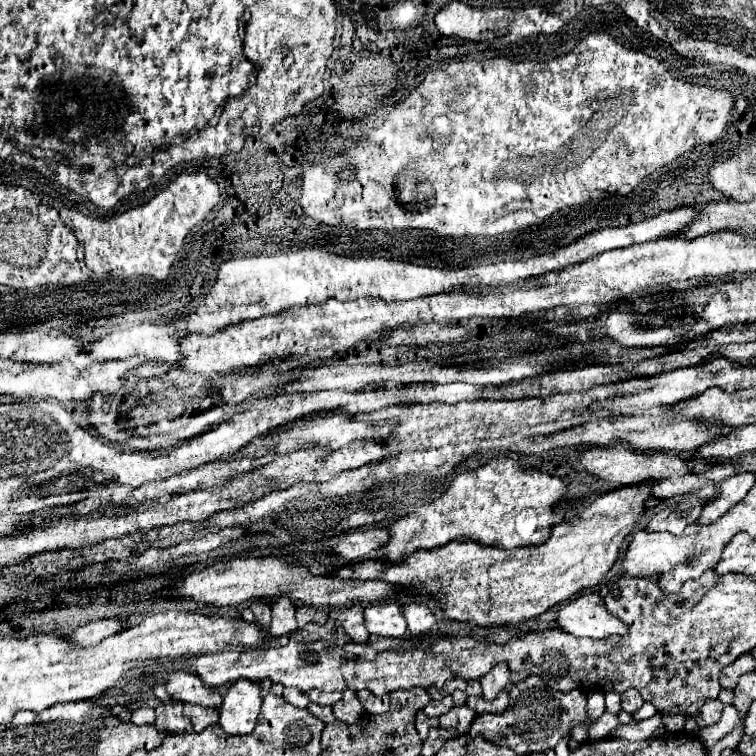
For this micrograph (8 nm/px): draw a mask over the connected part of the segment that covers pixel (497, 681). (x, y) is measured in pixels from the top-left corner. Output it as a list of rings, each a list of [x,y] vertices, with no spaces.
[[[499,662],[495,668],[491,668],[491,672],[487,672],[485,676],[481,676],[481,688],[483,688],[483,700],[493,700],[509,682],[509,668],[507,664]]]

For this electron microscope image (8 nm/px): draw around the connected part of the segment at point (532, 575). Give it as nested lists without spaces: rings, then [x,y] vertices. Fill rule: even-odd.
[[[643,482],[643,484],[633,484],[633,486],[623,486],[623,488],[617,488],[617,490],[611,490],[611,492],[605,492],[601,496],[595,498],[593,504],[589,504],[581,514],[577,514],[575,518],[559,524],[559,526],[553,526],[551,528],[551,536],[543,542],[543,544],[537,544],[537,546],[525,546],[525,548],[515,548],[515,550],[505,550],[505,548],[495,548],[495,546],[483,546],[483,544],[477,544],[477,542],[471,542],[471,540],[465,540],[465,542],[451,542],[451,544],[445,544],[445,546],[439,546],[439,548],[433,548],[433,550],[427,550],[427,552],[413,552],[405,562],[399,562],[399,564],[385,564],[381,560],[365,560],[365,562],[359,562],[359,564],[351,564],[351,566],[345,566],[337,572],[333,572],[335,576],[339,578],[363,578],[363,580],[385,580],[385,582],[391,582],[391,584],[397,584],[397,586],[409,586],[409,588],[417,588],[417,590],[423,590],[423,592],[429,592],[433,596],[437,596],[441,608],[445,610],[447,618],[451,620],[459,620],[459,622],[473,622],[473,624],[481,624],[481,626],[519,626],[519,624],[525,624],[527,620],[543,614],[545,610],[561,604],[563,600],[569,600],[573,598],[579,590],[585,590],[585,588],[591,588],[595,584],[599,584],[605,574],[609,572],[609,568],[615,564],[617,556],[619,556],[619,548],[621,548],[621,542],[623,538],[635,528],[635,522],[639,520],[639,516],[643,514],[643,508],[645,508],[645,500],[651,496],[647,484],[651,482]]]

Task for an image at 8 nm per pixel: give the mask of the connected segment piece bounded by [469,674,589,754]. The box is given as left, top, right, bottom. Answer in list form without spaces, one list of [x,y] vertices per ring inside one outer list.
[[[535,674],[511,688],[509,702],[513,702],[513,706],[509,706],[501,714],[479,714],[471,722],[469,734],[483,736],[485,740],[491,740],[493,744],[499,746],[507,746],[515,754],[531,754],[531,752],[547,752],[549,748],[555,748],[557,742],[569,734],[569,730],[589,722],[587,696],[581,690],[563,694],[559,690],[549,688],[541,680],[541,676]]]

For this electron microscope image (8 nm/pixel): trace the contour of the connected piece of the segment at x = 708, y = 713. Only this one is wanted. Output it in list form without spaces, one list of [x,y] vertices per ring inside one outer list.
[[[711,700],[707,706],[703,706],[703,708],[701,708],[701,716],[703,716],[705,724],[707,724],[707,726],[717,724],[719,718],[721,718],[721,710],[723,710],[723,702],[721,702],[721,700],[719,700],[719,704],[713,704],[713,700]]]

